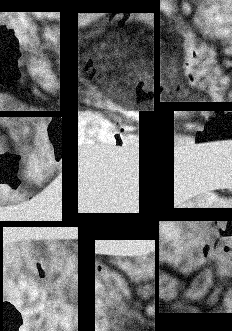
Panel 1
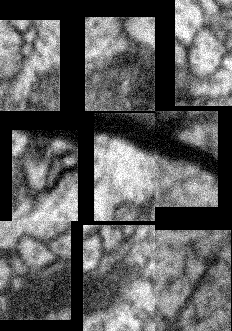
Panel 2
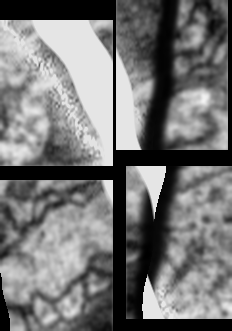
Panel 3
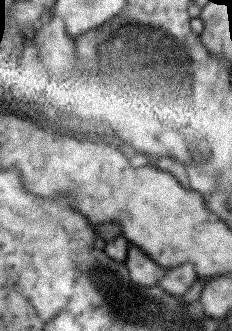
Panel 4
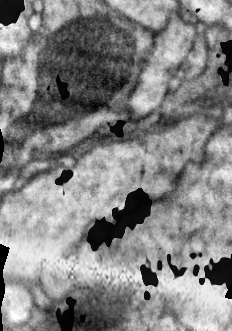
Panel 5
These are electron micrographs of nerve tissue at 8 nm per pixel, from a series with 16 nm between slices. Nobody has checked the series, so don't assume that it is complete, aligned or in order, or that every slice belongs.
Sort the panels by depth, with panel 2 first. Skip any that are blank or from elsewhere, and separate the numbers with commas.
2, 3, 4, 1, 5

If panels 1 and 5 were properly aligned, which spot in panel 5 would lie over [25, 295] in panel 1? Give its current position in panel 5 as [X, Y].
[205, 244]

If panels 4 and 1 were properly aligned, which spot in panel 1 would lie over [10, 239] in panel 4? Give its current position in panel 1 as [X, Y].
[35, 285]

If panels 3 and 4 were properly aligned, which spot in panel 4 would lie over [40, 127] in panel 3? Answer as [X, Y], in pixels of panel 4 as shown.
[202, 95]

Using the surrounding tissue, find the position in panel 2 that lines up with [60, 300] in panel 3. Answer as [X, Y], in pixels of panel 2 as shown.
[58, 240]

